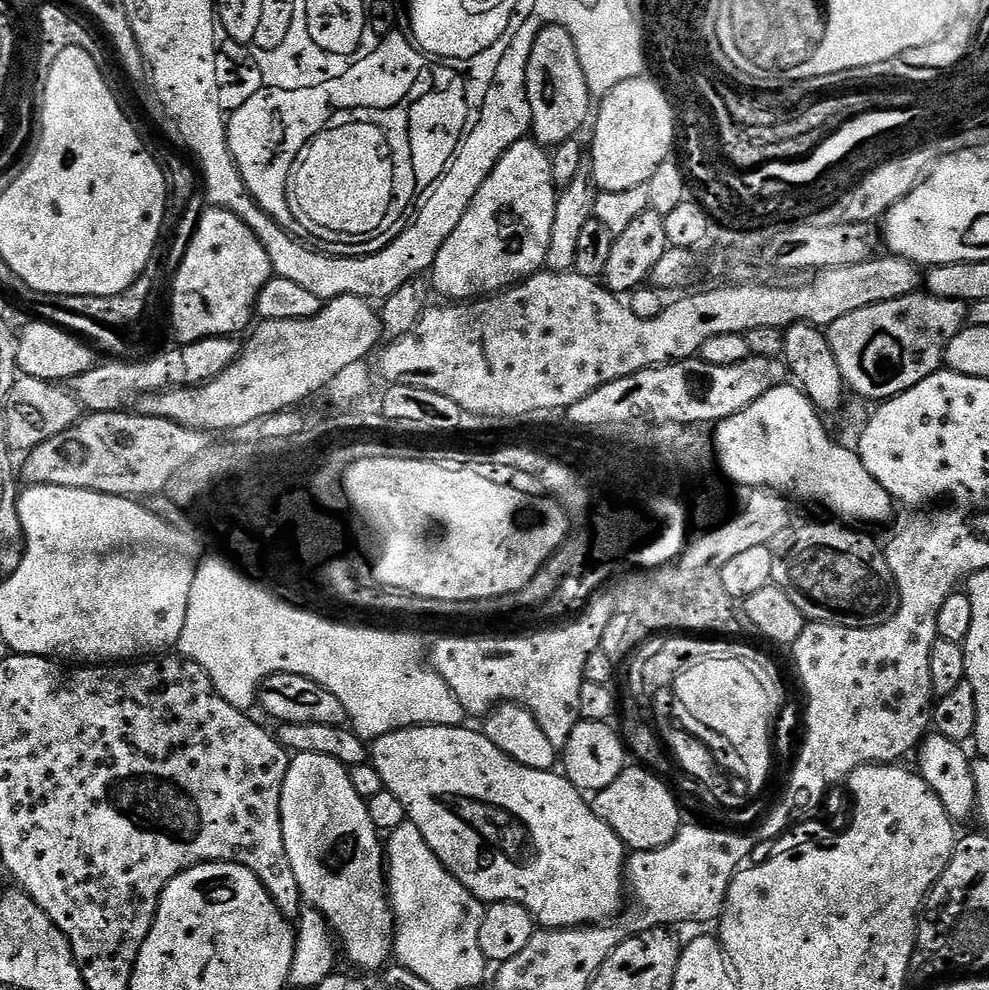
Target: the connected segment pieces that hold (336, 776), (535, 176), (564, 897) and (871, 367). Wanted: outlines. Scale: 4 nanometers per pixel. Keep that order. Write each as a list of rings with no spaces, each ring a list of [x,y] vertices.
[[[295,753],[289,759],[288,773],[282,786],[282,802],[280,803],[280,813],[282,814],[282,838],[286,846],[286,854],[290,858],[290,867],[294,869],[294,878],[300,887],[300,895],[305,905],[317,908],[324,916],[324,921],[332,929],[339,947],[348,955],[348,960],[356,968],[380,968],[392,956],[392,934],[394,931],[394,921],[392,910],[388,903],[388,885],[386,883],[386,848],[382,843],[381,833],[376,831],[374,822],[370,822],[368,805],[366,800],[359,796],[354,790],[353,783],[348,777],[349,769],[340,764],[334,758],[326,754],[302,754]]]
[[[535,139],[520,140],[494,166],[490,178],[482,182],[482,190],[474,194],[474,202],[462,214],[462,222],[446,238],[442,250],[438,250],[436,260],[430,269],[430,284],[448,302],[471,302],[477,298],[495,294],[529,276],[535,276],[544,268],[546,250],[550,246],[550,230],[554,226],[554,210],[558,189],[552,182],[552,157]]]
[[[421,724],[419,728],[403,728],[380,736],[370,744],[370,763],[381,775],[383,787],[394,793],[398,802],[402,802],[407,819],[414,826],[418,826],[418,830],[422,830],[422,838],[426,838],[430,850],[434,850],[434,854],[444,863],[449,874],[458,878],[458,882],[462,882],[462,886],[466,886],[466,890],[470,890],[470,894],[474,894],[485,905],[497,904],[503,900],[524,905],[524,909],[544,930],[600,926],[609,918],[619,917],[626,904],[626,849],[618,834],[614,834],[614,830],[610,830],[610,826],[606,826],[606,822],[598,818],[598,814],[592,810],[591,803],[582,795],[581,789],[575,788],[567,776],[556,770],[543,772],[522,766],[517,760],[510,759],[501,748],[494,746],[494,742],[490,742],[483,731],[476,729],[475,732],[468,727],[451,728]]]
[[[917,290],[911,292],[909,296],[854,310],[827,325],[826,335],[845,385],[868,400],[883,402],[918,386],[918,382],[922,382],[927,376],[941,371],[946,346],[956,337],[960,329],[965,327],[967,319],[968,304],[965,301],[929,296],[927,291]]]

